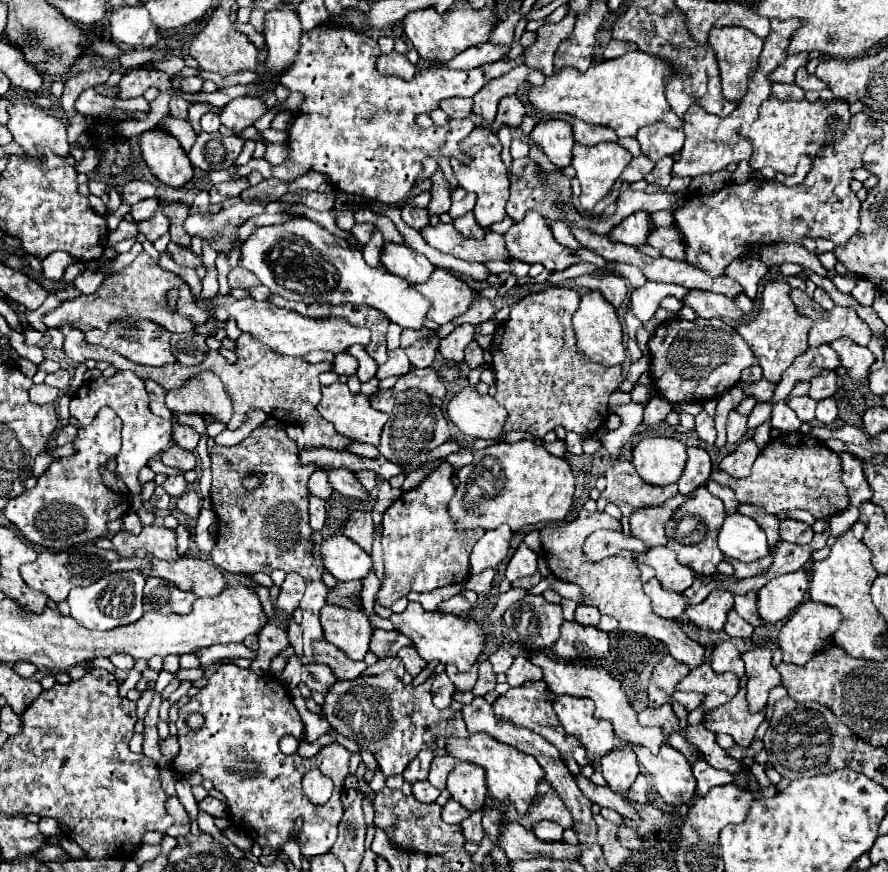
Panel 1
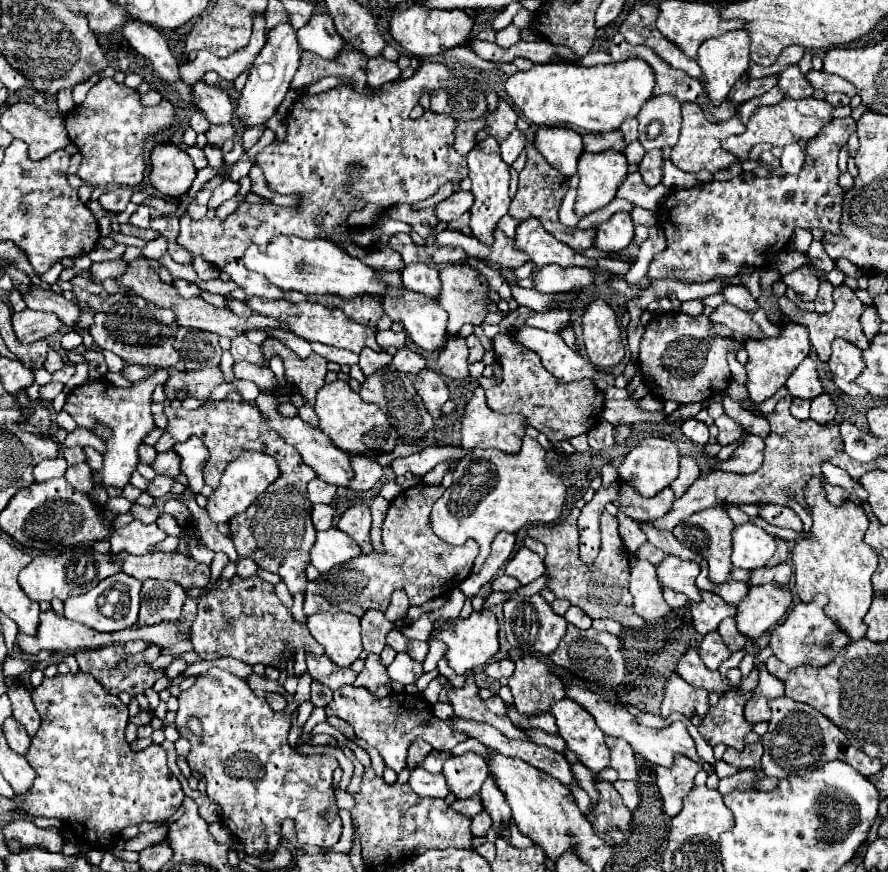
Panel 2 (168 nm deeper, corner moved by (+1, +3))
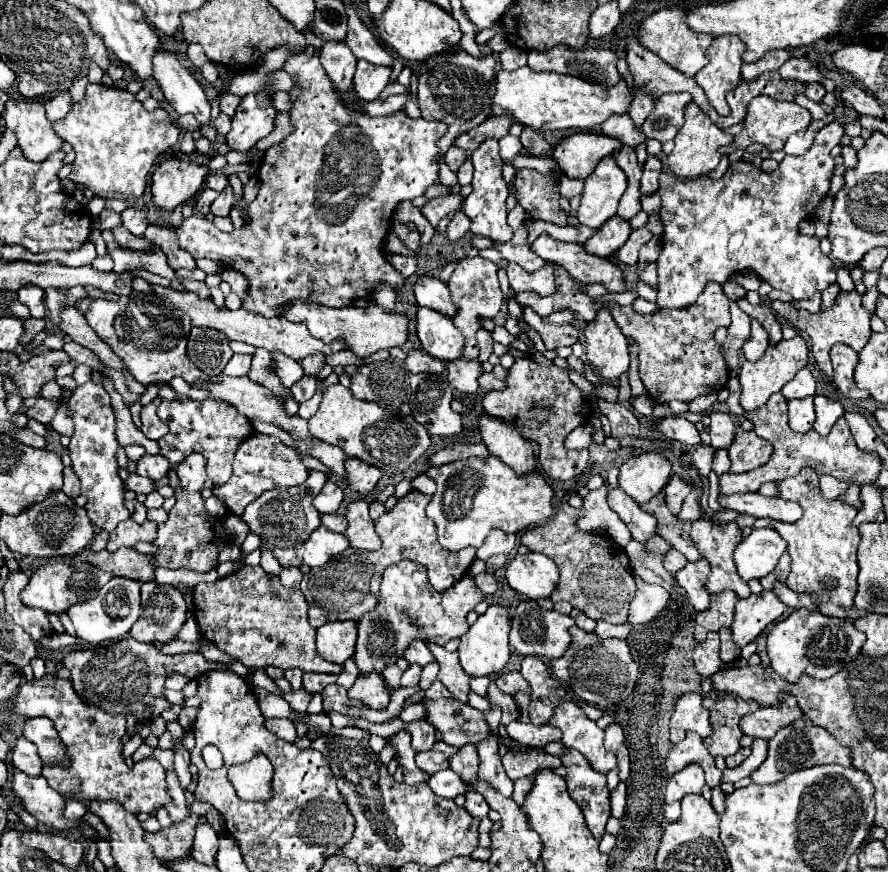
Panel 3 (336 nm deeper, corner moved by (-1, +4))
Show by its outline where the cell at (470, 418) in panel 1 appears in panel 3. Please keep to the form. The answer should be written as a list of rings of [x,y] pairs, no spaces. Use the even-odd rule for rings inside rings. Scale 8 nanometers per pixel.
[[[480,414],[478,430],[488,452],[498,456],[504,464],[514,468],[516,474],[532,472],[536,468],[532,442],[522,436],[514,422],[506,422],[488,414]]]

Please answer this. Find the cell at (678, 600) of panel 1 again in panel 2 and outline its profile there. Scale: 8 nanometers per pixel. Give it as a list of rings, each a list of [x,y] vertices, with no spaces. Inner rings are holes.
[[[634,559],[630,563],[630,593],[634,595],[634,611],[646,621],[664,617],[670,607],[662,597],[662,587],[656,579],[656,569],[648,561]]]

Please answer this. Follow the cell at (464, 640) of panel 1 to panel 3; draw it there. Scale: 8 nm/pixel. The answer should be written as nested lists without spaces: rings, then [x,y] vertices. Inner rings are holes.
[[[498,604],[488,606],[488,610],[482,616],[478,616],[478,620],[470,626],[470,630],[460,638],[458,654],[460,654],[460,664],[464,672],[472,676],[488,676],[488,674],[500,672],[506,666],[508,656],[510,656],[508,632],[510,632],[508,612]]]

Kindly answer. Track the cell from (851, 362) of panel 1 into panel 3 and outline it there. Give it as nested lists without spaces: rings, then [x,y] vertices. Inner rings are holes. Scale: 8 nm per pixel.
[[[834,344],[830,350],[832,366],[834,366],[834,384],[848,398],[868,398],[866,390],[860,390],[854,384],[854,368],[858,364],[858,352],[854,352],[846,344]]]

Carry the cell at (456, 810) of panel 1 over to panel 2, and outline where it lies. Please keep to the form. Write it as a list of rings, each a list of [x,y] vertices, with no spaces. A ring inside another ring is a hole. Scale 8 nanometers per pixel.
[[[470,797],[470,799],[458,799],[452,803],[452,809],[456,809],[456,813],[464,813],[466,817],[474,817],[478,813],[484,811],[484,805],[480,801],[480,797]]]

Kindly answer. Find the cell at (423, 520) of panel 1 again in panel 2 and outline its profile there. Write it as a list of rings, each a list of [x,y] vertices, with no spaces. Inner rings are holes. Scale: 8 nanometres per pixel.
[[[414,485],[402,491],[388,509],[382,523],[382,553],[372,551],[370,555],[358,555],[336,569],[320,573],[316,581],[310,581],[304,591],[304,615],[312,613],[338,613],[346,611],[362,617],[368,609],[386,611],[390,595],[396,589],[406,591],[410,605],[420,607],[430,599],[444,597],[470,575],[474,559],[478,557],[476,541],[468,541],[460,547],[440,541],[428,525],[428,513],[432,505],[442,497],[444,487],[440,485]]]

